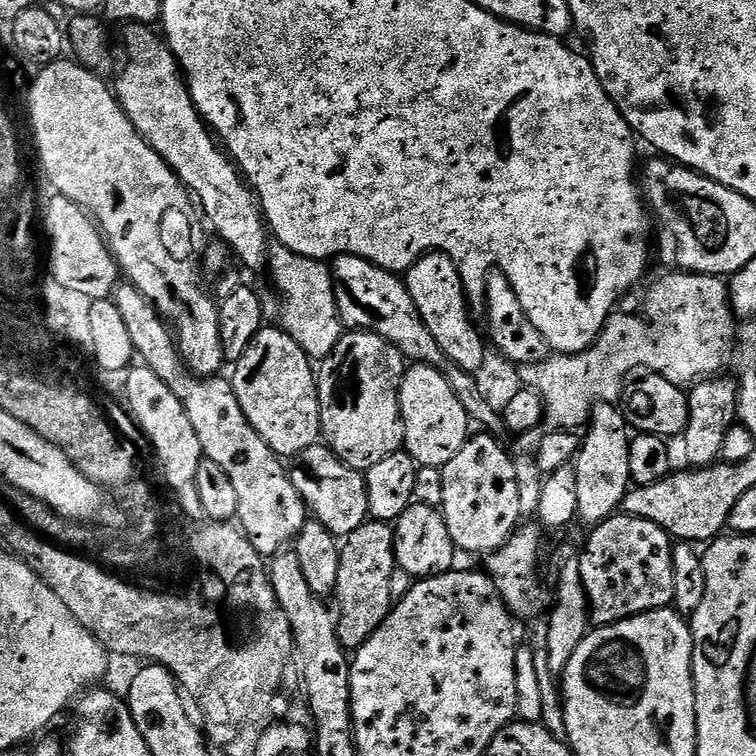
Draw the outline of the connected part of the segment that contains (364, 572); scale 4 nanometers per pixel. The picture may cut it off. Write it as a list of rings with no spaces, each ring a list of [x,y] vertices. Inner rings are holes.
[[[369,519],[358,530],[354,530],[343,541],[340,549],[340,561],[338,562],[338,582],[334,593],[334,600],[340,603],[338,607],[338,638],[340,645],[346,650],[360,648],[382,626],[382,622],[388,617],[394,607],[394,595],[392,596],[392,579],[398,576],[396,567],[396,551],[394,542],[396,533],[391,523],[383,520]]]

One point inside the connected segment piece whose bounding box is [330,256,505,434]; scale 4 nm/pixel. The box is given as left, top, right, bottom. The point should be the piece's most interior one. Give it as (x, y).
(368, 299)

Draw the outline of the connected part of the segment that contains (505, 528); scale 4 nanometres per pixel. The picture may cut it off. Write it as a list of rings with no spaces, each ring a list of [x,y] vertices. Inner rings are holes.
[[[492,434],[473,435],[442,469],[442,511],[450,538],[461,553],[499,550],[520,520],[520,476],[508,452]]]

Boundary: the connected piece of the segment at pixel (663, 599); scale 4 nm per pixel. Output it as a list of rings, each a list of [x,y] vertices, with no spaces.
[[[613,514],[591,529],[584,553],[579,553],[582,586],[588,595],[591,623],[617,624],[673,603],[673,537],[654,522],[627,514]]]

